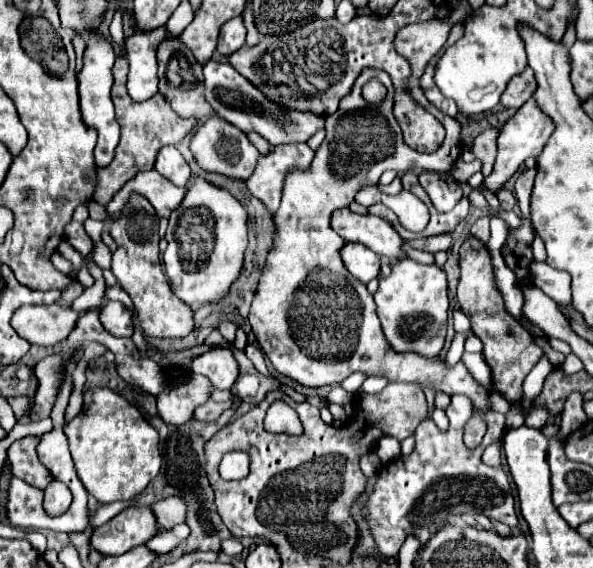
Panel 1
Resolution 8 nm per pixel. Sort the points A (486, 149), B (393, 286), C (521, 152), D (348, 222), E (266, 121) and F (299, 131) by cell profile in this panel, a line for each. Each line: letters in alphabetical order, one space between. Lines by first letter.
A
B
C
D
E F

